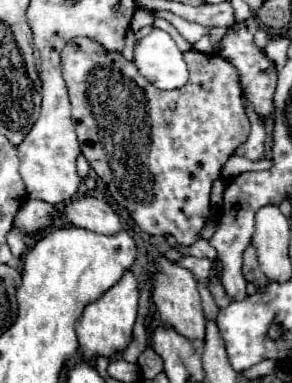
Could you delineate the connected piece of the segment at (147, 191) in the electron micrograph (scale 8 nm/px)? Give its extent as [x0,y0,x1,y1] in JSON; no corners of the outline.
[61,37,249,247]

